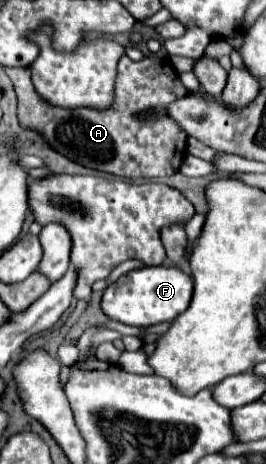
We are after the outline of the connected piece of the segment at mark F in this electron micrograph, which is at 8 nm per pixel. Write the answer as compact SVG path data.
M158 265L158 267L140 267L118 281L110 283L102 295L102 311L106 317L134 325L134 327L150 327L164 321L172 321L178 317L192 299L192 277L186 275L180 267Z

